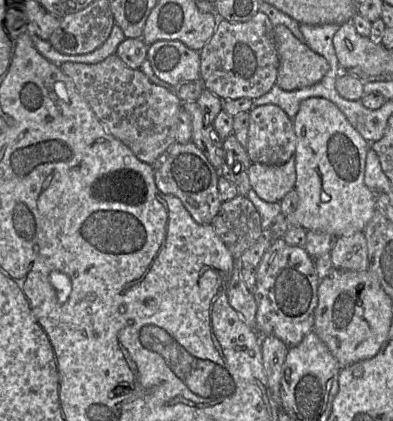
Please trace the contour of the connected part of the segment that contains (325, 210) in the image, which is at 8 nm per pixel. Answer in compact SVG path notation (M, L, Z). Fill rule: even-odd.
M322 97L303 100L293 118L293 125L297 137L294 160L295 190L299 203L293 213L278 215L266 233L276 240L282 238L291 227L302 227L306 231L315 230L337 237L363 232L377 210L377 194L364 182L370 143L352 126L336 104Z

